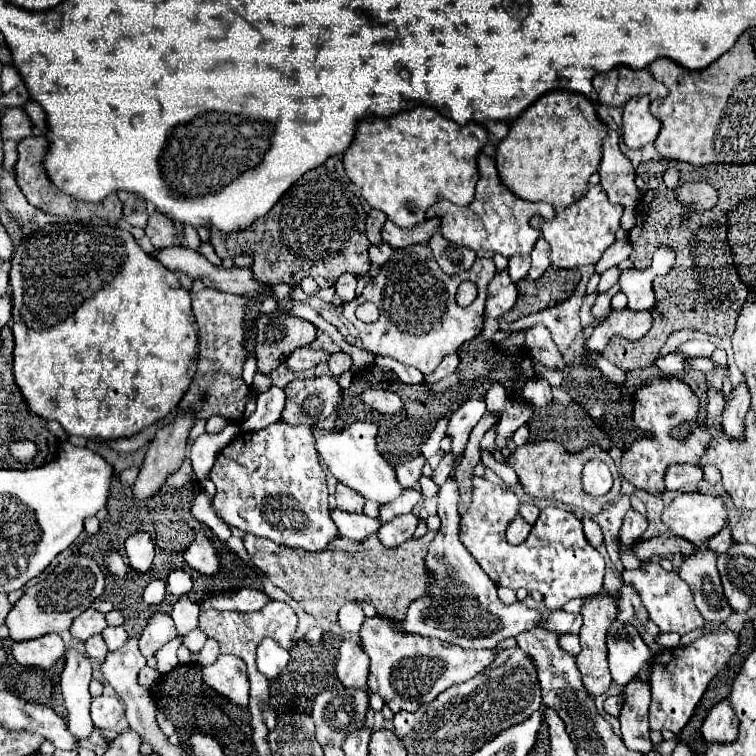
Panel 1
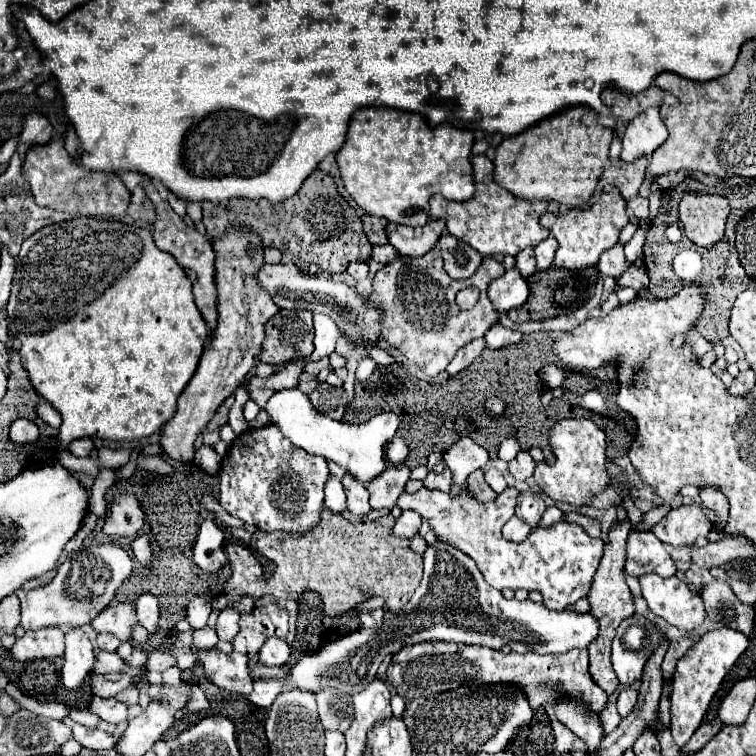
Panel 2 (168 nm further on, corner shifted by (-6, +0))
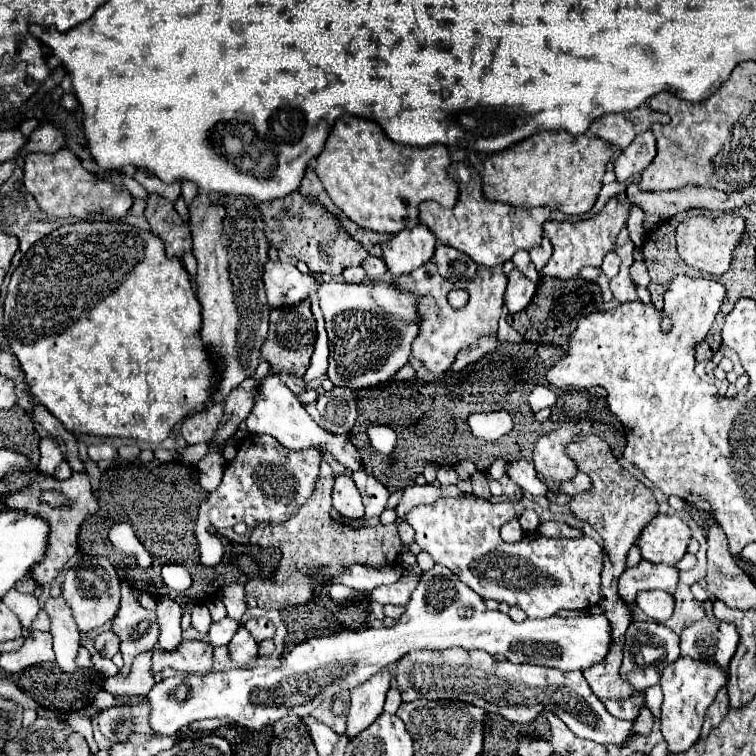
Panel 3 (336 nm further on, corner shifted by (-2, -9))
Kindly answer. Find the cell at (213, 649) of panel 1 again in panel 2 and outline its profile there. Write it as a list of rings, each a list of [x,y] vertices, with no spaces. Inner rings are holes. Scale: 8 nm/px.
[[[226,609],[218,615],[216,633],[218,633],[220,641],[232,641],[232,637],[238,633],[238,617],[240,617],[240,613],[234,609]]]

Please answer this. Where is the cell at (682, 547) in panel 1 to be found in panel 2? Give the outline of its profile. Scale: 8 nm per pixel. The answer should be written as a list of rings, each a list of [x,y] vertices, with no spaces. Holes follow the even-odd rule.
[[[740,537],[714,541],[714,543],[708,543],[706,547],[690,545],[690,553],[692,553],[692,563],[698,567],[704,567],[704,569],[712,569],[712,567],[728,563],[732,559],[754,557],[752,545]]]

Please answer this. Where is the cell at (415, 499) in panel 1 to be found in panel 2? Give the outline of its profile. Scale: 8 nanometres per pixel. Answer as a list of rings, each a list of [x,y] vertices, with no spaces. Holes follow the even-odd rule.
[[[422,487],[416,493],[404,491],[398,499],[398,507],[402,510],[414,509],[428,519],[436,537],[472,557],[484,579],[494,589],[502,591],[508,587],[514,591],[540,591],[548,609],[564,611],[568,605],[586,597],[604,551],[604,543],[588,537],[578,523],[570,521],[558,521],[550,527],[536,527],[522,543],[506,541],[502,537],[502,527],[515,515],[518,495],[520,491],[516,487],[506,487],[492,503],[476,503],[470,495],[452,499],[449,492],[430,491]]]

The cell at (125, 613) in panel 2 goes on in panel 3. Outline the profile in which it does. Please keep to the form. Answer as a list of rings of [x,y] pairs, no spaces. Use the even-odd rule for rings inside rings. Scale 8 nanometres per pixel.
[[[122,584],[122,600],[116,618],[112,620],[112,630],[120,636],[120,652],[124,656],[121,675],[128,675],[132,660],[146,650],[152,650],[158,642],[160,628],[156,624],[156,612],[140,606],[136,590]]]

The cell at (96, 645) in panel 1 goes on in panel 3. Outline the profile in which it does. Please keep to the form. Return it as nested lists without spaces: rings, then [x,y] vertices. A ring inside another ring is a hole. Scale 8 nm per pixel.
[[[104,630],[104,632],[100,632],[98,636],[96,636],[96,650],[98,650],[98,654],[100,656],[104,656],[104,658],[112,658],[114,654],[118,654],[118,650],[120,650],[120,638],[118,638],[118,634],[116,632],[112,632],[112,630]]]

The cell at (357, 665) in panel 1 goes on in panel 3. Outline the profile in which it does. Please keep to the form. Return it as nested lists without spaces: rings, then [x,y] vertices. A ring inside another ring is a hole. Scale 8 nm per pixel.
[[[434,566],[430,572],[422,574],[422,582],[412,592],[412,600],[406,606],[406,614],[400,618],[400,622],[392,628],[366,628],[366,630],[344,630],[340,634],[332,636],[318,636],[310,638],[298,646],[280,662],[280,666],[256,666],[248,670],[232,668],[232,670],[218,670],[208,674],[188,674],[188,676],[172,676],[166,678],[148,692],[148,702],[152,704],[150,710],[150,724],[156,734],[174,734],[178,728],[188,726],[194,720],[202,718],[232,718],[240,726],[248,726],[252,730],[260,730],[268,724],[274,724],[276,720],[298,714],[308,716],[324,698],[336,696],[342,690],[350,690],[358,686],[358,682],[366,682],[372,674],[376,674],[380,668],[394,664],[410,650],[444,650],[444,648],[466,648],[466,650],[484,650],[488,654],[502,654],[510,662],[516,664],[538,664],[558,670],[586,670],[592,664],[598,664],[606,658],[608,650],[612,648],[612,628],[608,618],[604,614],[588,614],[588,616],[576,616],[576,618],[560,618],[550,616],[546,620],[524,620],[520,624],[512,622],[508,614],[502,614],[500,610],[486,610],[484,600],[474,594],[468,586],[458,582],[450,570],[444,566]]]

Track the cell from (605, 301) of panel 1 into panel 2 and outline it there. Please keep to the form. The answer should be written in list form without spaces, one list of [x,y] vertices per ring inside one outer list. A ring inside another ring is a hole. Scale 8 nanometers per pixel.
[[[630,265],[626,273],[622,273],[618,279],[616,279],[616,287],[614,287],[614,293],[624,289],[624,287],[632,287],[634,291],[638,291],[640,287],[646,287],[648,285],[648,275],[646,275],[646,269],[644,267],[634,267]]]

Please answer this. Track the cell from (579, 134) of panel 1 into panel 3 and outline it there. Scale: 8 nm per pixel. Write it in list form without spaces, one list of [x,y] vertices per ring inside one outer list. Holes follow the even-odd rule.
[[[548,130],[548,132],[538,132],[536,136],[524,140],[520,144],[510,146],[504,152],[492,154],[484,160],[482,164],[482,192],[484,198],[494,200],[494,202],[504,202],[510,206],[518,208],[538,208],[538,206],[548,206],[550,210],[560,210],[564,214],[586,214],[598,198],[598,192],[602,188],[602,176],[606,172],[606,164],[612,158],[612,148],[600,138],[588,138],[586,134],[574,136],[562,130]]]

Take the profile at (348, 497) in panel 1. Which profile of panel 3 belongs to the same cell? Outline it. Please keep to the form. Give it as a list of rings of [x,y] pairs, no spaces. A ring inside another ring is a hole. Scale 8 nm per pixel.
[[[340,474],[334,482],[334,490],[332,490],[332,506],[344,516],[344,518],[364,518],[364,506],[362,506],[362,498],[358,494],[358,488],[354,486],[352,478],[346,474]]]

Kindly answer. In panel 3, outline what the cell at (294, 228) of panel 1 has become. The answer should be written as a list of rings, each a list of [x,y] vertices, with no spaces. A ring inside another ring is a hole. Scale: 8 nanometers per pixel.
[[[292,192],[282,200],[274,200],[268,204],[260,204],[266,222],[268,244],[286,256],[302,260],[316,274],[340,274],[348,266],[360,266],[368,252],[346,234],[340,220],[336,220],[330,212],[326,212],[318,202],[306,200],[300,192]]]

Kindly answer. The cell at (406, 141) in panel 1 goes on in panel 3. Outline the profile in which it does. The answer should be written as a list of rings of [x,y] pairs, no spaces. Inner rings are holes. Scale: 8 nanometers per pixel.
[[[342,114],[324,150],[316,158],[314,172],[324,184],[330,200],[358,226],[374,232],[398,234],[418,224],[418,204],[436,200],[442,206],[454,206],[458,186],[448,180],[450,156],[442,144],[404,146],[384,136],[382,128],[372,120]]]

